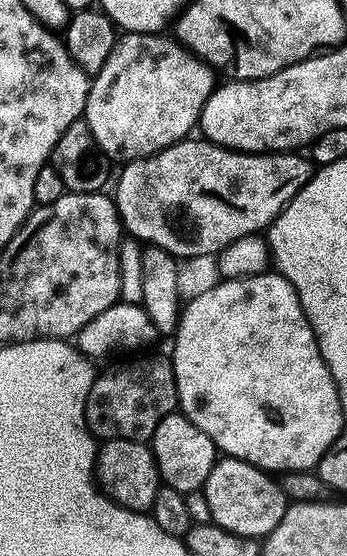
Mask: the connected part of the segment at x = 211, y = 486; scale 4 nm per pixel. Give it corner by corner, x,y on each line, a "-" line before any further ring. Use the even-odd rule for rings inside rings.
221,456
204,484
206,503
210,503
210,515
217,525
226,527
238,535
263,539
268,536
282,519
290,504
280,488
279,480
271,481
265,470
239,461
233,457

